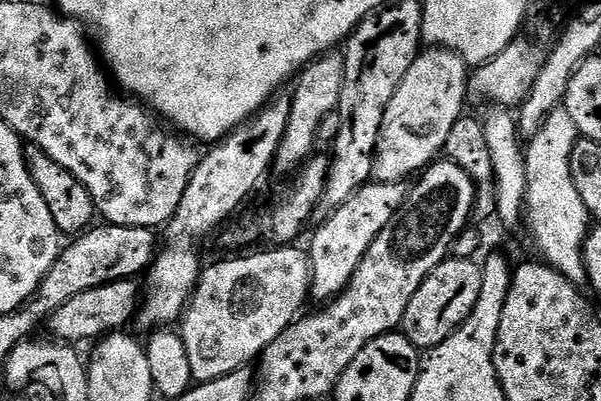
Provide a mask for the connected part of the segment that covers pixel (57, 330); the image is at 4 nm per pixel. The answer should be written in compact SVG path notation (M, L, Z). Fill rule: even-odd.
M124 279L108 283L95 289L87 289L87 293L78 293L63 305L63 309L55 309L55 313L47 320L47 328L54 340L70 345L82 345L88 339L100 340L102 337L120 332L128 323L134 322L143 299L143 291L137 279Z

